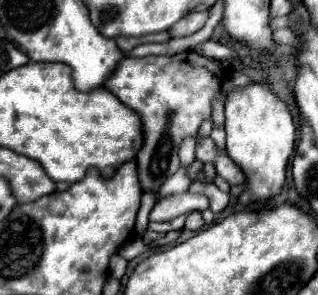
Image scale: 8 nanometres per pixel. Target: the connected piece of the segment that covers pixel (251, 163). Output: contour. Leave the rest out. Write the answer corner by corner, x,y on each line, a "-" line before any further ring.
250,83
226,95
226,153
246,175
246,191
240,195
244,205
272,199
280,193
286,179
288,157
294,151
296,127
288,107
270,89

